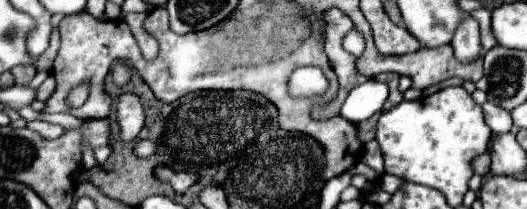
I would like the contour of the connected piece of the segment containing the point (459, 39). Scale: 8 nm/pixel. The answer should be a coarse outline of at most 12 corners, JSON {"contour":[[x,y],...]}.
{"contour":[[474,17],[462,21],[450,45],[454,57],[470,63],[482,55]]}

